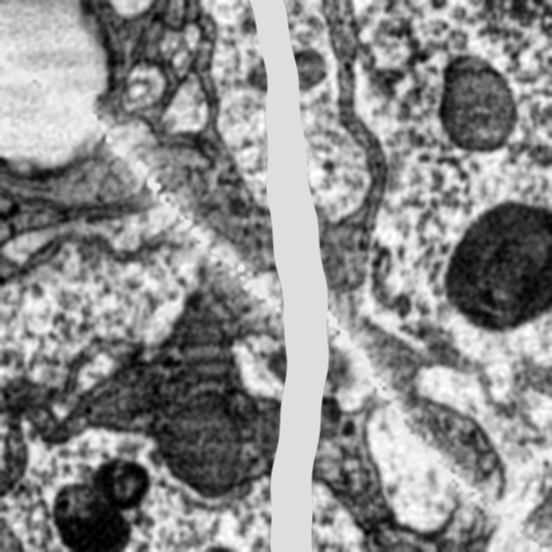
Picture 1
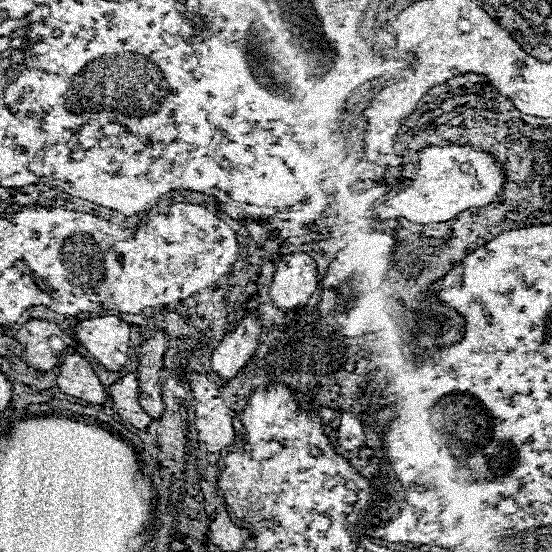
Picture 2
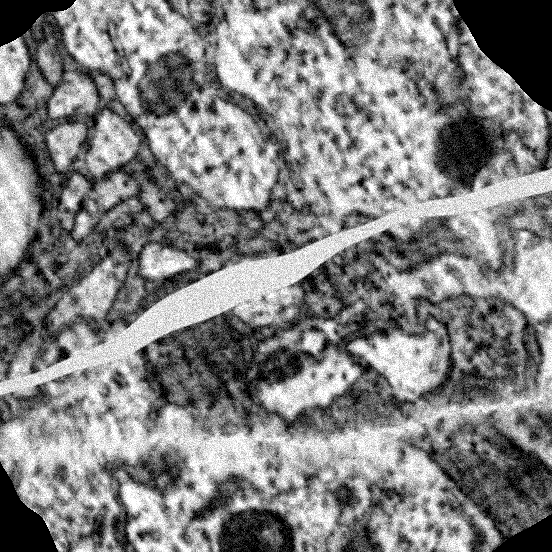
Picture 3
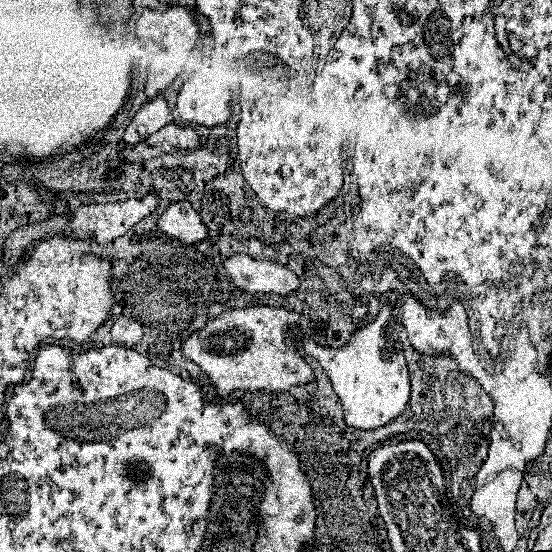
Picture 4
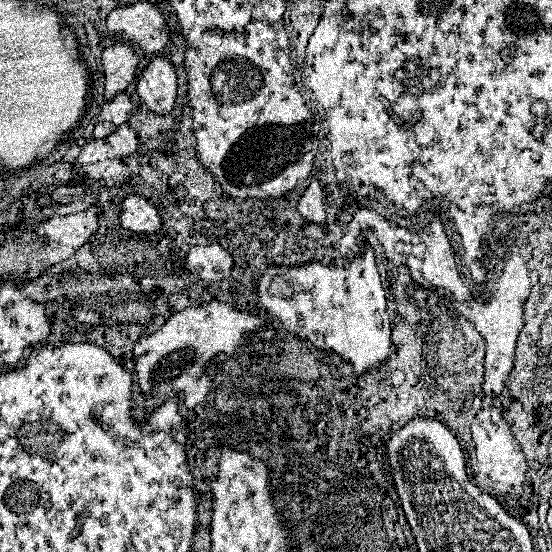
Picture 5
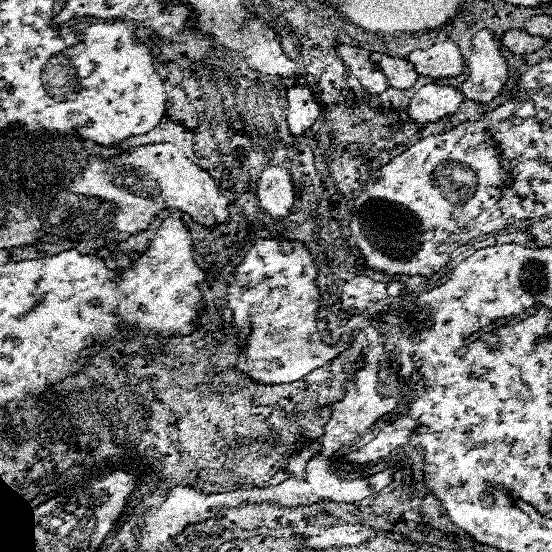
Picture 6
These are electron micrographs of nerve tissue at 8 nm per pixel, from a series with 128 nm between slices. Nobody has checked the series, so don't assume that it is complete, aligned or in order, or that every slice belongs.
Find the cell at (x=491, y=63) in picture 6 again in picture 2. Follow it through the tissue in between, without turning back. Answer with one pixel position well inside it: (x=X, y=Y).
(x=36, y=333)

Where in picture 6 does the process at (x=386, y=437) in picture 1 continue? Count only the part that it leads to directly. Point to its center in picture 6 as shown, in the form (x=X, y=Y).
(x=273, y=302)

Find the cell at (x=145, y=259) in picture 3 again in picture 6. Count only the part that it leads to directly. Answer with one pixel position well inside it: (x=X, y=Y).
(x=303, y=111)

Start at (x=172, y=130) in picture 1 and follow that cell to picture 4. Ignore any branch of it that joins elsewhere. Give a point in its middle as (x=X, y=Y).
(x=205, y=101)

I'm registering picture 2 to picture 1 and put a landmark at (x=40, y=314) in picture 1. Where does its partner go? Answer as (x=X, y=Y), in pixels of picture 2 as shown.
(x=295, y=508)

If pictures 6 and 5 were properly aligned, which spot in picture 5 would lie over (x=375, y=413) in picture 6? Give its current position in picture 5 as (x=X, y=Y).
(x=434, y=215)

